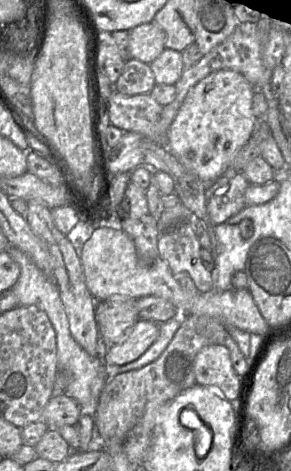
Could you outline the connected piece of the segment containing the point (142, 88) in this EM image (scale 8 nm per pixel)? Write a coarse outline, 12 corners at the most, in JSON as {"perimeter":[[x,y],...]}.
{"perimeter":[[125,61],[114,89],[125,95],[150,93],[150,65]]}

